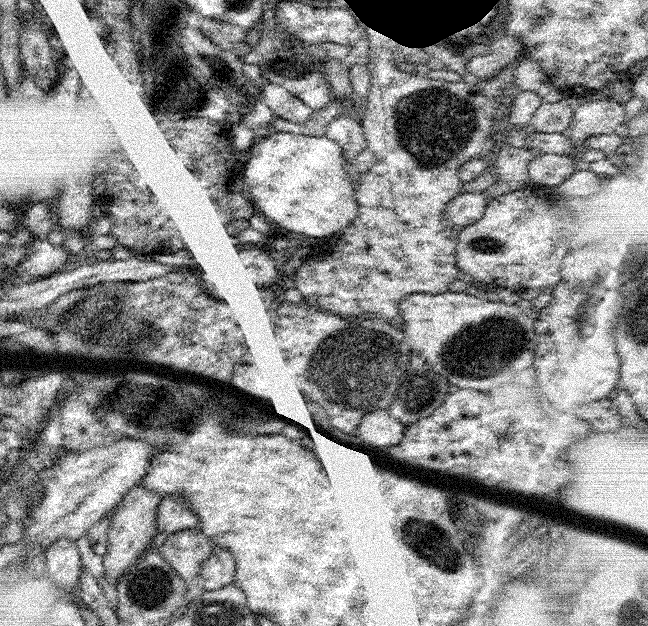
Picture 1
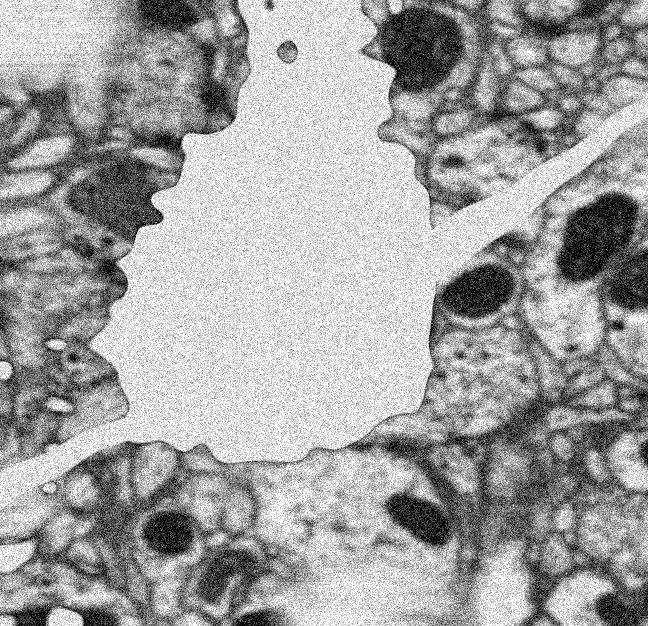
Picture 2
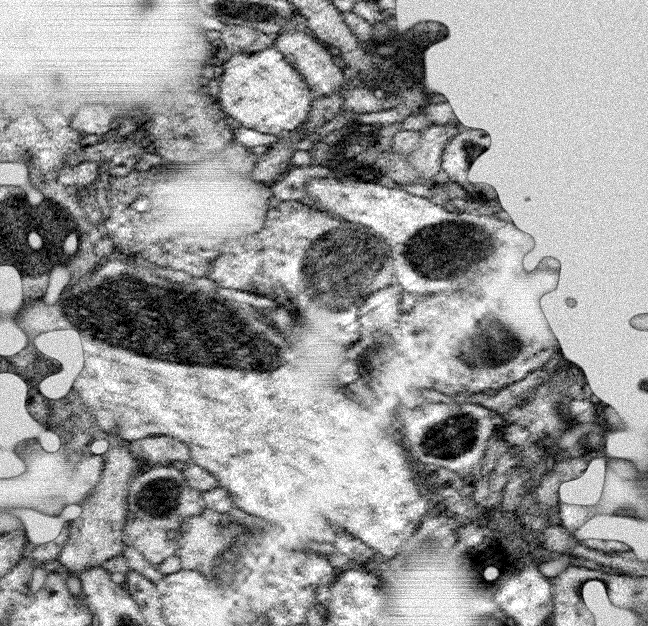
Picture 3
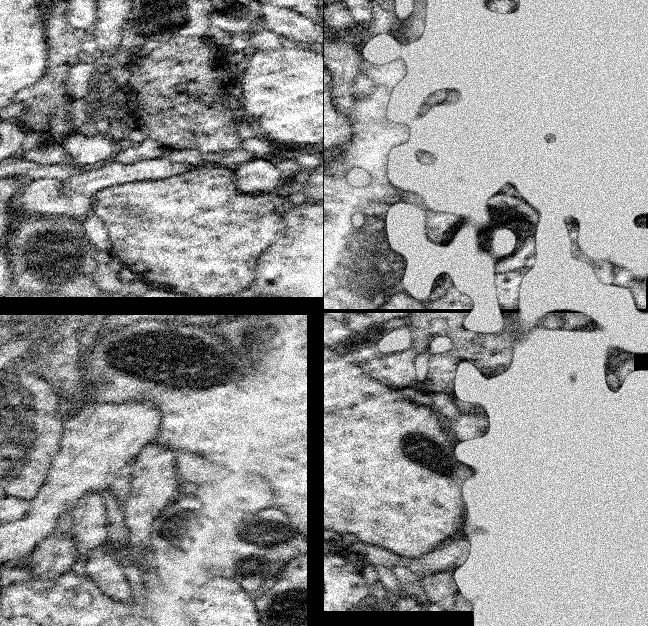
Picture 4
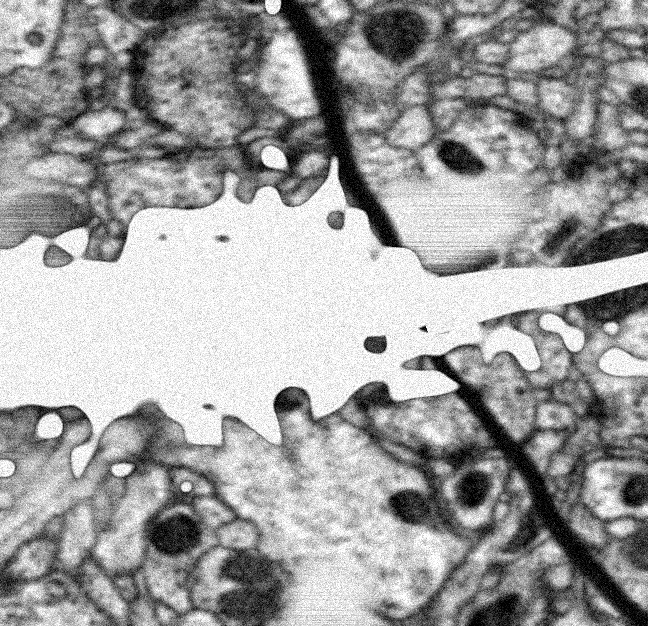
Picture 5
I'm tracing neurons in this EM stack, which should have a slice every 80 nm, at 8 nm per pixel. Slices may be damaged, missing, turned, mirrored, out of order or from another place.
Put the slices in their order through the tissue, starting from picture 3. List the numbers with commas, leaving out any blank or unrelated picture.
3, 5, 4, 1, 2

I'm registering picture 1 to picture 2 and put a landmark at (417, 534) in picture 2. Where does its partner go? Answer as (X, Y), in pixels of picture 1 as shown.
(434, 566)

